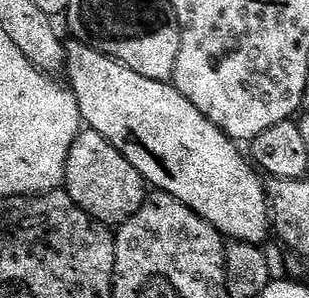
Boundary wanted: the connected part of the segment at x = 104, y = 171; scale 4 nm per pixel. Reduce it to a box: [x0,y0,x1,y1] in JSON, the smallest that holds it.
[64,128,147,219]

